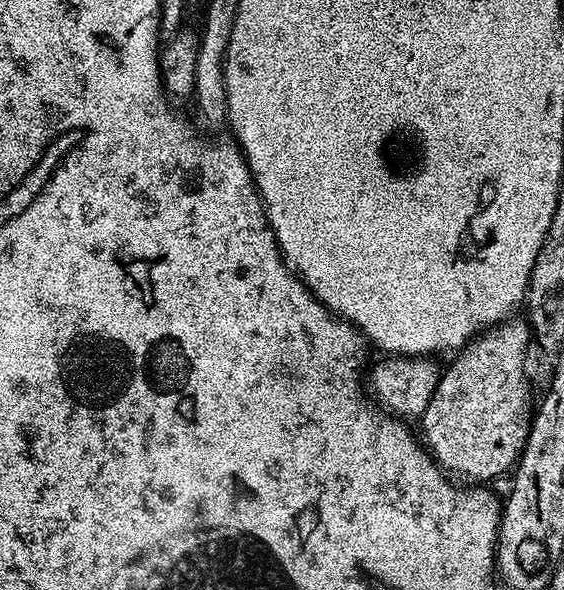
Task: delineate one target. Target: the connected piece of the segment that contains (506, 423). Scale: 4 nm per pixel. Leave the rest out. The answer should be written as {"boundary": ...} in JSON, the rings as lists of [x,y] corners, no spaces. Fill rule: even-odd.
{"boundary":[[[516,320],[501,321],[491,329],[485,329],[449,360],[453,361],[448,370],[440,373],[434,395],[418,419],[419,436],[432,460],[445,474],[461,477],[456,479],[464,483],[492,483],[488,481],[504,472],[507,474],[520,460],[520,452],[528,438],[530,405],[528,409],[528,373],[524,370],[524,356],[528,353],[528,341],[530,345],[530,326],[527,320]]]}

